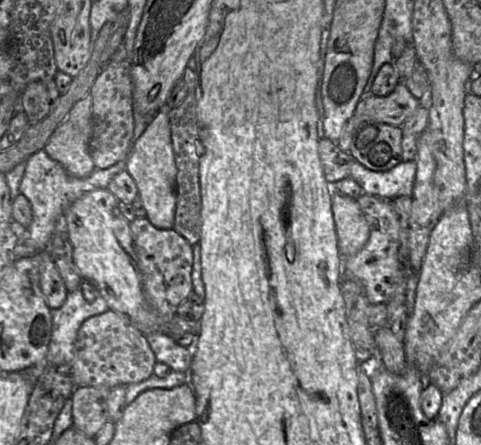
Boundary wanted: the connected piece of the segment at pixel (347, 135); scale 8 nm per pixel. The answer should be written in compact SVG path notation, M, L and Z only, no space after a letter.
M400 79L387 95L375 95L371 89L359 100L352 117L346 123L338 141L339 147L348 151L359 123L366 119L401 126L417 109L419 99L408 89L406 79Z

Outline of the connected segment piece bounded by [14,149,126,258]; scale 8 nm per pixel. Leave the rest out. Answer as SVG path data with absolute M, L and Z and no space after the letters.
M44 149L29 156L20 183L20 193L31 202L33 218L27 227L14 223L18 233L18 241L15 246L16 257L32 257L44 251L49 246L59 222L64 219L64 214L69 205L87 192L107 189L113 177L123 170L126 170L126 160L121 160L107 169L95 167L89 176L76 178L70 176L59 162L49 157Z

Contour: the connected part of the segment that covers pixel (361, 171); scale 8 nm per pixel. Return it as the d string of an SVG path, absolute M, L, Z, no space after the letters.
M353 158L349 176L362 188L364 193L385 199L397 196L412 196L417 172L415 159L402 160L386 171L374 171L366 168Z

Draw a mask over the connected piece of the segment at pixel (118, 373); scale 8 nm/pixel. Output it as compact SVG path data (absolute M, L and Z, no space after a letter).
M109 309L102 314L88 318L81 325L75 341L71 375L76 387L107 386L112 389L119 385L139 383L148 379L154 374L156 361L146 336L127 317Z

